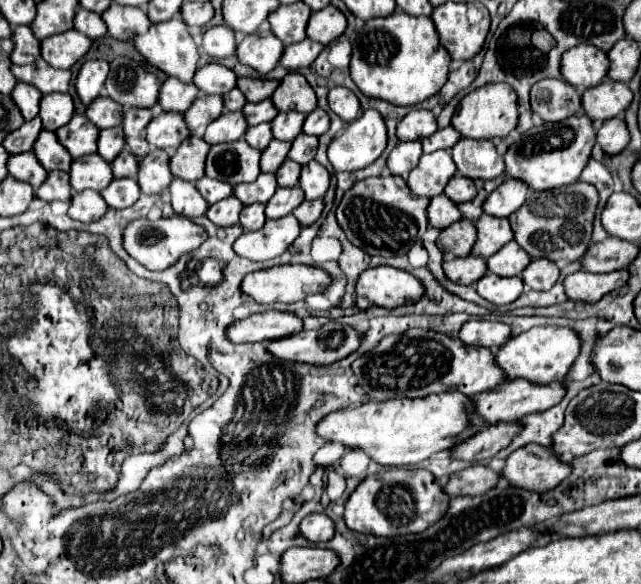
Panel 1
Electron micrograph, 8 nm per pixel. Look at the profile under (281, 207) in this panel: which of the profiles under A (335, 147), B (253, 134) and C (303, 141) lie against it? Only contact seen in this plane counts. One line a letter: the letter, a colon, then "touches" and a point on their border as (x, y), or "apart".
A: apart
B: apart
C: apart

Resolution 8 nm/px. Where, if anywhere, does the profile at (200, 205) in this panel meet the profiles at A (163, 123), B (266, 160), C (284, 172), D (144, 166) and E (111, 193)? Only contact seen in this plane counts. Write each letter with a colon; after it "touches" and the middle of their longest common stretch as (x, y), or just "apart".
A: apart
B: apart
C: apart
D: touches (169, 191)
E: apart

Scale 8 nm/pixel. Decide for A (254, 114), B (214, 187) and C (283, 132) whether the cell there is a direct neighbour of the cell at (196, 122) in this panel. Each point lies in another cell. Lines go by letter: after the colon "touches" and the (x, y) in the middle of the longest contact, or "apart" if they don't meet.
A: apart
B: apart
C: apart

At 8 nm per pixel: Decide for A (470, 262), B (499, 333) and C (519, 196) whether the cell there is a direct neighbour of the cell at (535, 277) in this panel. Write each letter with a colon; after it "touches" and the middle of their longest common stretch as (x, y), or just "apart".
A: apart
B: apart
C: apart

